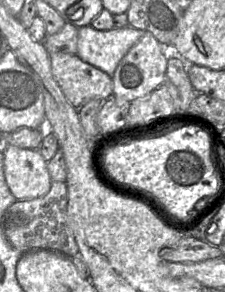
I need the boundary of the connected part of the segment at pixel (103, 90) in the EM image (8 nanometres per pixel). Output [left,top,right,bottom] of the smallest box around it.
[49,53,113,109]

